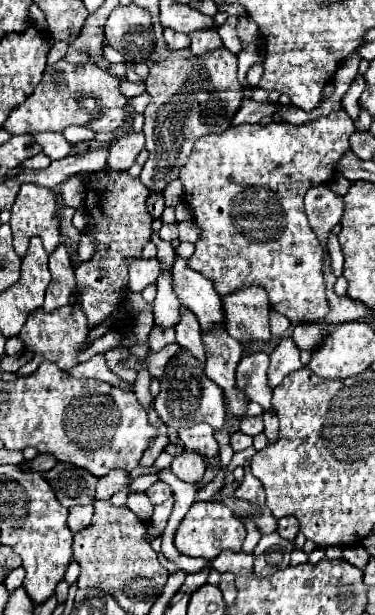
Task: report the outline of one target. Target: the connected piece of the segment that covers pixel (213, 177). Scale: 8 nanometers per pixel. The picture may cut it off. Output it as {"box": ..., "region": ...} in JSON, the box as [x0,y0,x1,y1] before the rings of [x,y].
{"box":[180,110,352,324],"region":[[[338,110],[338,112],[332,112],[330,116],[320,116],[318,120],[308,122],[304,126],[292,126],[288,122],[272,122],[268,126],[260,126],[260,124],[238,124],[238,126],[228,128],[224,134],[208,134],[208,136],[200,138],[194,144],[194,150],[192,150],[188,162],[180,170],[180,182],[182,182],[182,188],[184,188],[182,200],[192,208],[194,222],[200,228],[200,238],[196,240],[196,250],[194,250],[192,258],[188,260],[188,266],[192,270],[200,272],[202,276],[206,276],[214,284],[214,288],[216,288],[216,292],[220,296],[238,292],[238,290],[248,288],[248,286],[260,286],[260,288],[264,288],[268,292],[270,306],[272,306],[274,312],[284,314],[294,324],[320,322],[328,314],[328,310],[330,310],[328,308],[328,298],[326,298],[326,282],[324,282],[324,276],[322,276],[322,266],[324,266],[326,252],[324,252],[322,244],[318,242],[316,234],[312,232],[312,228],[308,224],[302,200],[304,200],[304,194],[306,194],[306,190],[310,186],[326,184],[336,174],[336,158],[340,158],[340,154],[344,154],[344,150],[350,150],[350,144],[348,144],[350,134],[352,134],[352,118],[346,114],[346,110]]]}

